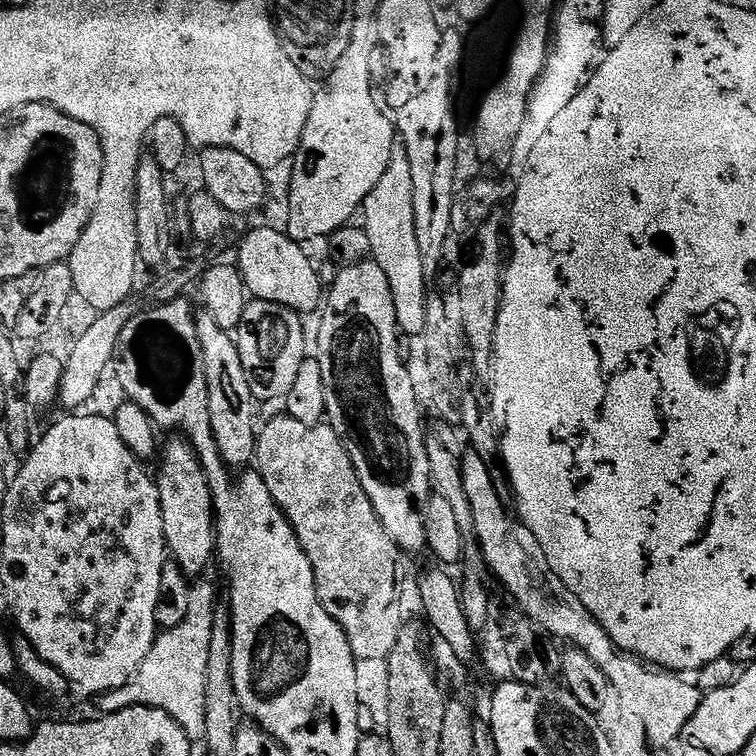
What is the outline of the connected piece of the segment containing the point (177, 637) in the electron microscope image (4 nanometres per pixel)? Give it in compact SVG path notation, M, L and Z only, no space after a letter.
M192 584L190 606L186 618L178 626L163 629L157 635L150 654L138 666L132 679L103 693L99 697L101 713L117 712L135 704L145 704L158 710L166 710L193 742L205 741L205 673L209 661L211 635L214 633L214 618L218 611L216 588L212 584Z

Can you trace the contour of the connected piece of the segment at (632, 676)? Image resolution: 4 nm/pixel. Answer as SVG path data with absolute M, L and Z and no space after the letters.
M619 646L613 648L609 656L603 656L598 650L593 651L594 662L602 674L606 674L615 695L642 718L651 747L668 748L671 744L673 747L684 732L686 722L694 718L694 710L698 710L702 699L700 688L683 675L649 666L639 656L632 655L631 651Z

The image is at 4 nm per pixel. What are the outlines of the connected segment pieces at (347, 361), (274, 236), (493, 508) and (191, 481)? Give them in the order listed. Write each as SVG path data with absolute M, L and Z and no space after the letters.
M372 258L363 260L361 264L341 267L337 272L340 273L332 284L329 296L328 293L326 296L330 312L322 318L316 344L314 340L314 350L316 348L318 352L316 359L325 368L322 380L326 390L326 420L346 446L362 488L397 549L405 553L423 553L428 547L424 510L431 501L433 480L427 437L422 428L422 404L415 394L413 371L407 361L405 364L400 352L400 331L390 278Z
M256 228L240 244L238 267L244 275L244 284L255 299L269 300L290 308L294 312L307 314L322 304L320 276L312 260L303 252L301 245L276 228Z
M469 450L460 456L458 473L464 486L466 502L470 502L470 510L474 514L476 539L480 541L480 548L494 565L495 575L496 572L500 575L500 580L508 587L509 594L521 604L519 607L522 612L537 625L541 633L552 635L557 639L570 640L568 642L573 647L583 652L592 652L594 646L588 641L588 635L591 634L592 628L594 629L593 617L571 599L568 601L560 597L561 589L557 581L538 559L538 545L535 539L530 538L528 529L514 519L509 505L508 508L504 505L504 500L496 489L496 480L492 477L487 463L489 461L479 452Z
M176 438L164 448L164 457L160 460L160 505L164 537L168 543L171 559L189 578L196 578L200 571L214 560L216 552L216 522L212 507L212 491L206 474L202 470L196 451L187 439Z

